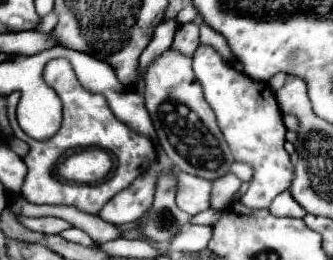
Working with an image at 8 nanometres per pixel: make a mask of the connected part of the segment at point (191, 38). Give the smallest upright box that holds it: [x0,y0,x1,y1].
[171,22,199,58]

